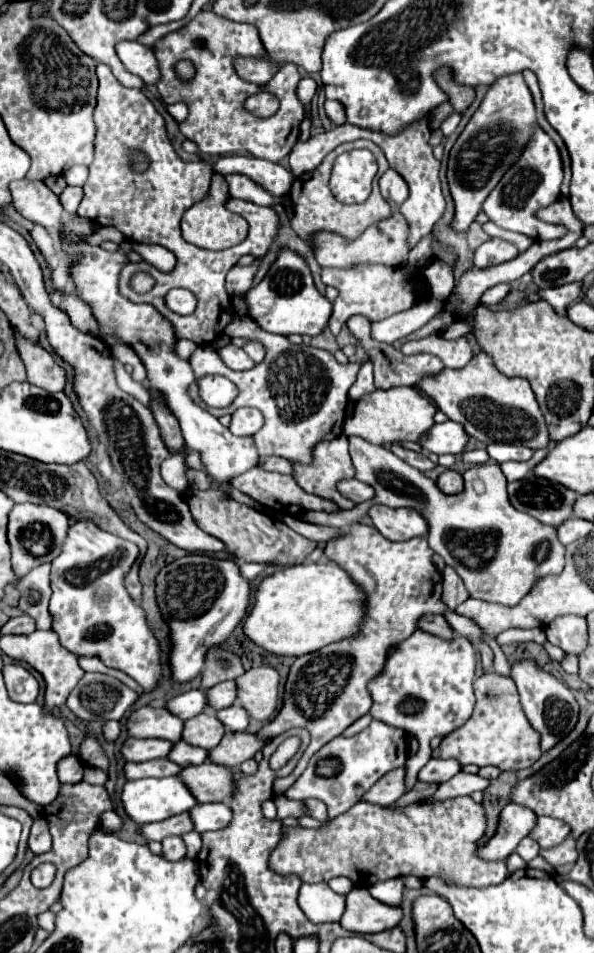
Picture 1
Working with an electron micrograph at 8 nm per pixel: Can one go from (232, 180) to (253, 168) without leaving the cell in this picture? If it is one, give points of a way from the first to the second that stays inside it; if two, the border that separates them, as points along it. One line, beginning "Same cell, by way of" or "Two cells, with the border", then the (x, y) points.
Two cells, with the border (224, 177), (234, 174), (245, 175), (245, 177), (252, 179), (271, 195), (285, 197)

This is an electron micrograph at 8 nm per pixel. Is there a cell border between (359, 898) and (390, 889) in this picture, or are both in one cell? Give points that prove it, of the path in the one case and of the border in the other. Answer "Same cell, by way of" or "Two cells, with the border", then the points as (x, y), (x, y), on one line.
Two cells, with the border (368, 888), (369, 893), (378, 902), (387, 904), (389, 907), (401, 906)

